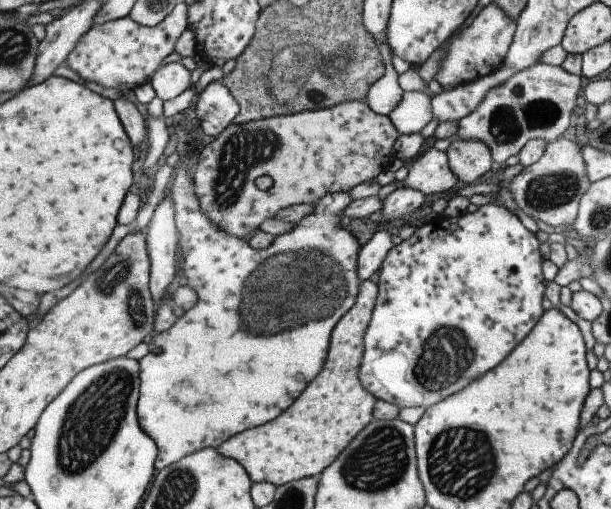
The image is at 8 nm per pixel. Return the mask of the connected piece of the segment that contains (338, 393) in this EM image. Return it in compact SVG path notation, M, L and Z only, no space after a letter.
M373 278L360 281L353 306L341 315L331 331L321 372L305 386L305 390L295 398L287 410L282 410L281 414L265 424L234 434L216 448L221 456L239 462L252 483L268 482L276 487L300 478L317 477L321 470L329 466L353 437L373 419L373 405L376 399L361 386L357 373L359 361L363 356L363 333L368 325L377 293L378 288Z

